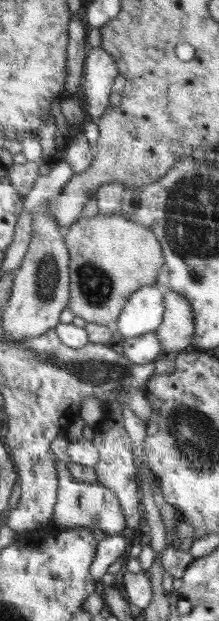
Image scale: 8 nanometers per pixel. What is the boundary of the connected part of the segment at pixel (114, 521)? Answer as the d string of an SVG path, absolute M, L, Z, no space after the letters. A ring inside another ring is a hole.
M58 459L58 475L61 476L57 509L53 510L50 524L61 531L80 527L99 528L107 535L122 533L127 526L118 498L110 490L104 489L98 480L94 484L74 481L64 462Z

